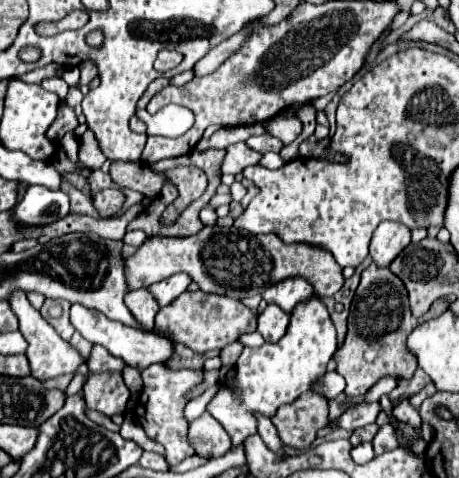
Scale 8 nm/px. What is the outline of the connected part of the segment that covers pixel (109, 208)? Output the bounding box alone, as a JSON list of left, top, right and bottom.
[94,188,126,218]

